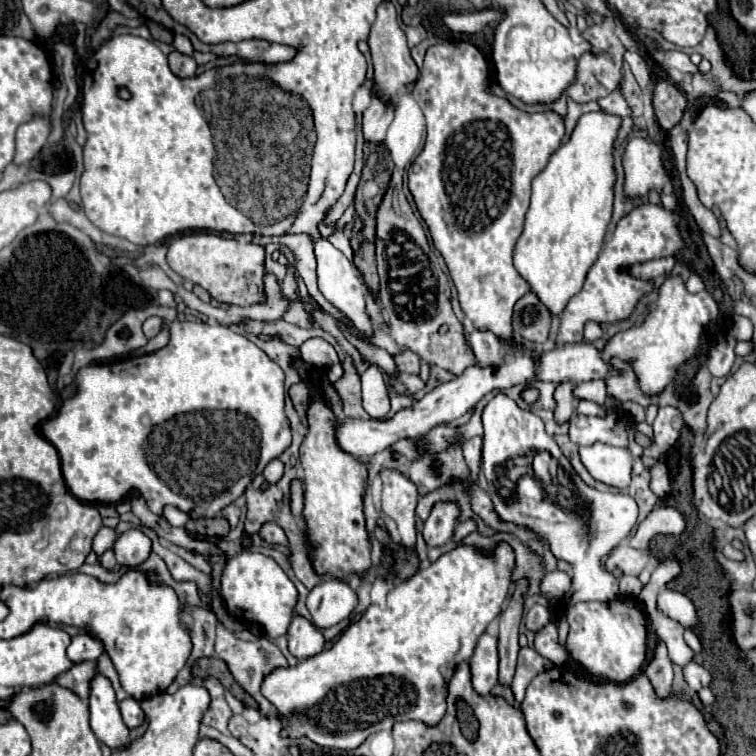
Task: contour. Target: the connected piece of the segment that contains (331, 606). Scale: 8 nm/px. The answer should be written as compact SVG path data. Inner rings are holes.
M323 579L307 595L307 609L319 629L347 619L357 605L357 593L341 579Z

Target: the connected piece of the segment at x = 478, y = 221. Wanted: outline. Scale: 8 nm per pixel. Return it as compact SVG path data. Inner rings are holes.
M457 41L431 45L427 49L421 77L413 87L413 97L427 119L427 141L407 175L413 201L427 223L435 249L447 263L465 317L469 317L477 329L489 329L499 339L511 339L513 305L529 291L527 281L513 267L513 247L523 231L523 219L531 197L531 181L559 149L565 125L553 111L527 115L525 111L515 109L507 99L489 95L485 91L487 81L489 65L475 45Z

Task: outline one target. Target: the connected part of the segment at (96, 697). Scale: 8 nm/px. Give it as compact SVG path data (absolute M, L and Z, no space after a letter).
M101 673L91 679L89 713L91 729L101 743L109 745L111 749L119 749L129 743L129 729L121 719L115 691L111 687L111 681Z

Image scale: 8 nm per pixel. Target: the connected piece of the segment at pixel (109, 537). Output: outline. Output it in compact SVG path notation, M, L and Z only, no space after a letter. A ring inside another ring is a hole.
M101 527L101 529L97 531L97 535L95 535L95 539L93 539L93 551L97 553L99 559L101 559L101 555L103 555L107 549L113 547L115 539L117 539L117 533L115 533L113 529L109 529L109 527Z

